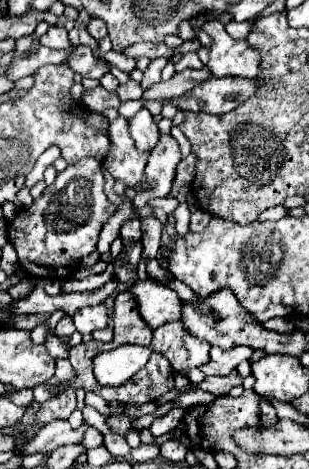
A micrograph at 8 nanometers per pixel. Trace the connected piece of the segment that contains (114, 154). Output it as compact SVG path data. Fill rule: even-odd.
M118 117L116 121L112 121L110 133L108 133L112 135L112 147L104 159L104 165L114 179L124 181L126 187L134 187L142 179L148 153L142 153L136 149L126 123L128 121L124 117Z

